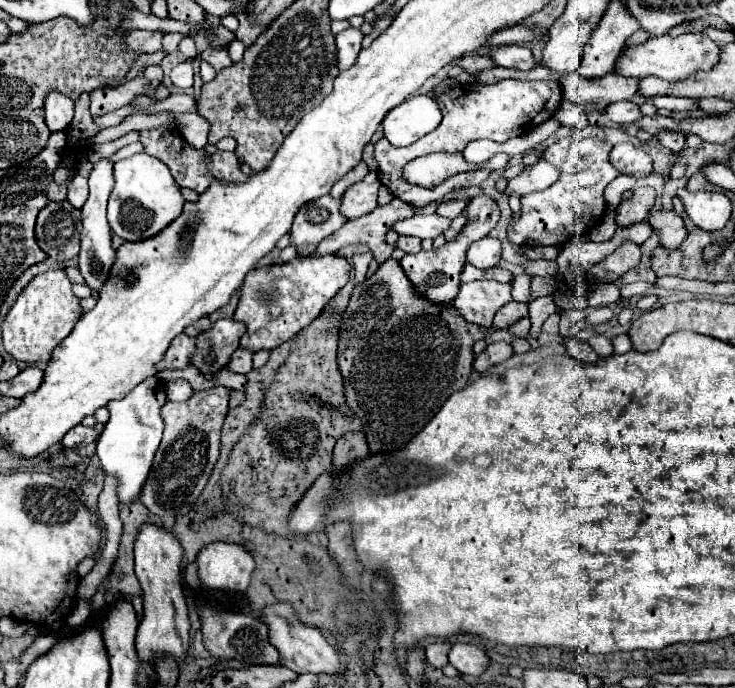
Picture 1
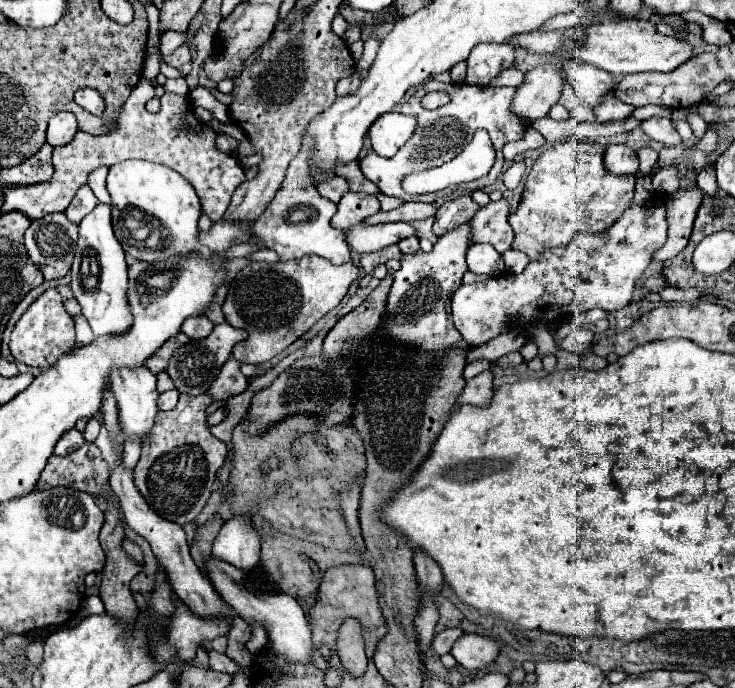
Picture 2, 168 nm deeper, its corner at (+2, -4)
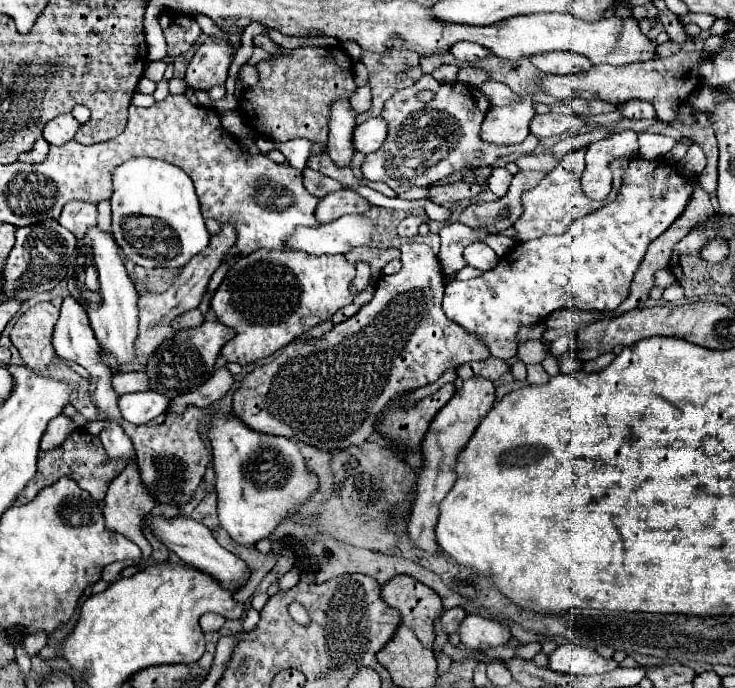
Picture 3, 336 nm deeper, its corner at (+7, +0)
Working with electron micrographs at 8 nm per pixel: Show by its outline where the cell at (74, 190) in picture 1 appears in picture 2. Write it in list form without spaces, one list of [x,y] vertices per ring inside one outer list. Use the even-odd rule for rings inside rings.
[[[89,186],[81,188],[81,192],[77,192],[77,196],[71,200],[71,204],[67,206],[67,210],[63,212],[73,224],[79,224],[89,212],[93,212],[93,208],[99,204],[99,200],[95,198],[95,194],[91,192]]]

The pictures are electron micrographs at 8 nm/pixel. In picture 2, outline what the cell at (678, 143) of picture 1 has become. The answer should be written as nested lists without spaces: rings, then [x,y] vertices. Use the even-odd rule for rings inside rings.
[[[649,118],[641,122],[641,130],[663,146],[675,146],[681,142],[677,130],[671,126],[669,118]]]

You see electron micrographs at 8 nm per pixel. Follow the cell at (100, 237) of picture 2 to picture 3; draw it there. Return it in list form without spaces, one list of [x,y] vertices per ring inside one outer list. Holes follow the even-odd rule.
[[[98,226],[88,228],[88,232],[84,234],[82,240],[78,240],[74,254],[70,256],[70,264],[68,264],[68,290],[70,296],[76,298],[88,318],[90,318],[90,326],[94,330],[94,336],[100,344],[100,348],[114,356],[118,368],[114,368],[116,372],[124,372],[122,368],[130,362],[136,362],[136,336],[138,336],[138,292],[124,268],[124,262],[118,254],[118,246],[114,244],[114,238],[100,230]],[[94,268],[98,274],[98,284],[100,288],[96,292],[88,290],[84,280],[86,280],[86,270]]]

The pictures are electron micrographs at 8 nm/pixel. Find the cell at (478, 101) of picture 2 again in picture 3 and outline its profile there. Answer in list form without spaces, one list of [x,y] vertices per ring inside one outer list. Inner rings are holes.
[[[424,74],[416,84],[398,90],[390,100],[386,100],[382,116],[384,120],[390,120],[388,138],[378,152],[366,154],[366,160],[362,164],[364,178],[374,182],[386,182],[396,194],[400,194],[412,186],[428,188],[456,170],[466,172],[484,166],[492,167],[503,155],[534,152],[534,148],[538,146],[538,138],[532,134],[528,134],[524,142],[513,146],[498,146],[480,140],[480,124],[488,110],[490,102],[478,88],[462,82],[440,84],[438,80],[434,80],[432,74]],[[422,88],[436,88],[436,98],[428,104],[422,104],[416,98],[416,90]],[[474,150],[482,150],[483,155],[472,158]]]

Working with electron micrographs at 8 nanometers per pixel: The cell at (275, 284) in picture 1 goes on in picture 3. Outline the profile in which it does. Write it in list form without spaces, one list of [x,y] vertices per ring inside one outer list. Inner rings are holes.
[[[256,250],[252,254],[236,258],[224,282],[212,296],[212,310],[218,322],[236,330],[236,338],[224,344],[220,352],[222,358],[226,362],[238,362],[242,366],[252,364],[260,358],[272,356],[274,352],[296,340],[302,332],[328,320],[336,310],[352,304],[354,296],[350,294],[350,282],[354,278],[354,272],[354,264],[350,264],[344,254],[312,256],[308,252],[296,250]]]

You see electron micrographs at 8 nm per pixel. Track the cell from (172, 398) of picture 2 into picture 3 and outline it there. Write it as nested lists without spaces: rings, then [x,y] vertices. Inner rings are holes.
[[[154,390],[146,392],[134,392],[134,394],[122,394],[120,396],[120,410],[122,418],[132,424],[144,424],[168,410],[170,400]]]

